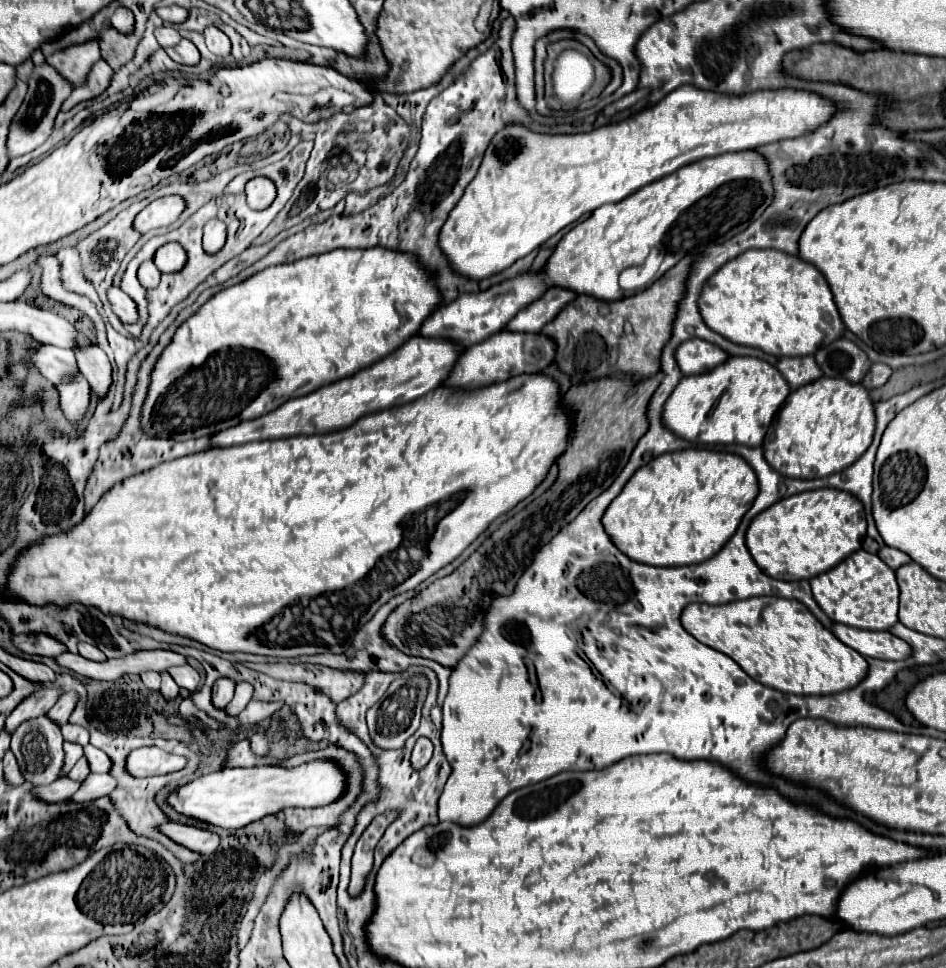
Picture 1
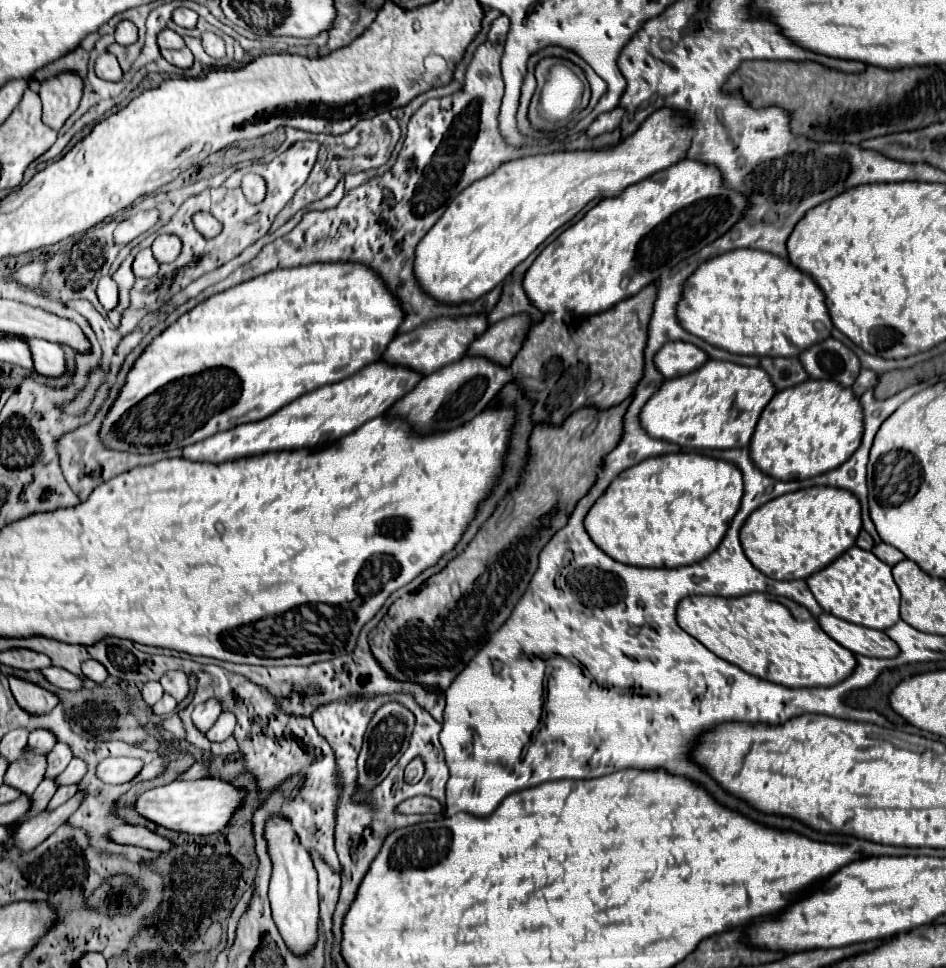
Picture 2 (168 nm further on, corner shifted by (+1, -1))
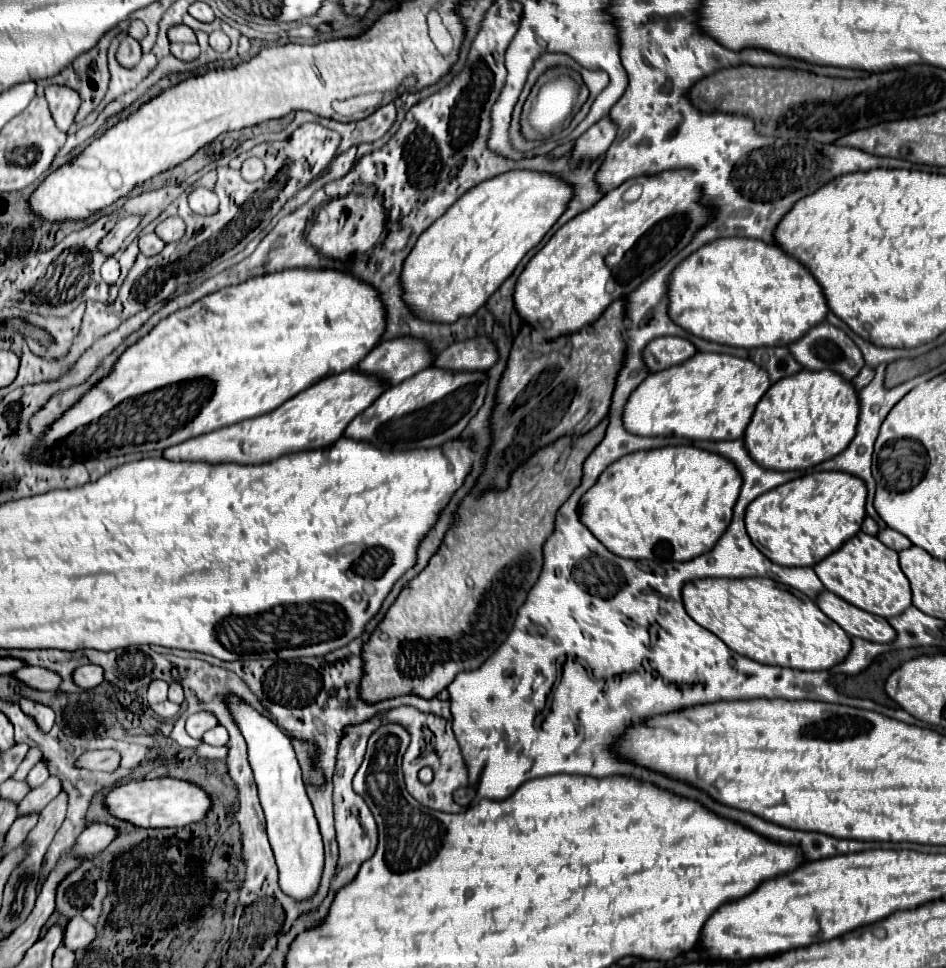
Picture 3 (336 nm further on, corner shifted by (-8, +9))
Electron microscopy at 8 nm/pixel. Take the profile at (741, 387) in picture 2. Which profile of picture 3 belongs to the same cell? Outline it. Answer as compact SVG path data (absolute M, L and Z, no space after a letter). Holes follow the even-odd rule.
M697 352L693 358L689 358L683 364L671 366L661 372L649 374L641 386L637 386L625 408L623 408L623 426L627 432L637 436L681 436L689 440L737 440L743 436L749 416L753 416L753 410L761 396L771 386L769 374L753 364L751 360L735 358L729 354L703 354Z

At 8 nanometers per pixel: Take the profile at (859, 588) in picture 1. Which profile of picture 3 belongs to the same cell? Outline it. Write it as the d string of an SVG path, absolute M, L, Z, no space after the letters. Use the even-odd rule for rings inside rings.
M857 532L837 552L833 552L825 560L817 562L813 566L813 570L827 590L835 592L843 600L847 600L849 604L853 604L865 612L871 612L871 614L877 614L883 618L891 618L891 616L905 612L911 606L909 580L903 574L903 570L899 568L897 552L893 552L891 548L881 544L871 534Z

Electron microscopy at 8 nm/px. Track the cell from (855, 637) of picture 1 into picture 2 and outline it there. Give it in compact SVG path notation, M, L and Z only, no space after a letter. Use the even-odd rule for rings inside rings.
M820 614L818 622L824 632L830 634L838 644L848 648L854 654L874 656L874 658L894 658L898 656L898 646L884 632L862 628L858 624L850 624L830 614Z

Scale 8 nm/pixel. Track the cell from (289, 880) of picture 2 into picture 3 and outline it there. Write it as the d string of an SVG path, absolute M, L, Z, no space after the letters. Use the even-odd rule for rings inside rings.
M225 696L225 704L247 742L247 758L259 788L259 800L267 818L267 834L275 860L279 866L279 884L285 894L303 900L315 894L323 872L323 842L313 814L311 800L305 792L301 766L289 736L285 736L267 716L259 714L253 706L239 696Z

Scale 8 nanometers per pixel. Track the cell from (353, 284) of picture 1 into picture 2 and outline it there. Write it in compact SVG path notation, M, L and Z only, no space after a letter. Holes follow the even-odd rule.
M314 262L312 266L296 266L288 270L274 270L264 276L256 276L244 284L238 284L234 288L228 288L226 292L220 292L216 296L210 296L208 300L200 302L196 308L180 316L172 326L168 326L134 362L126 386L122 388L118 400L110 408L104 426L102 426L102 442L108 448L124 450L124 452L138 452L138 454L156 454L156 452L170 452L176 448L186 448L190 444L196 444L200 440L206 440L218 432L230 430L244 422L256 422L262 418L268 418L282 406L290 404L292 400L300 398L306 392L312 392L320 386L340 382L364 366L378 362L386 350L386 346L394 340L398 334L398 326L404 322L404 314L400 314L400 300L376 278L376 270L368 270L368 266L360 266L360 262Z

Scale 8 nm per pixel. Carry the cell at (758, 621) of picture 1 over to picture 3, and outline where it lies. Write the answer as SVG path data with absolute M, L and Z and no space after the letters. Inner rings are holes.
M699 578L683 586L683 604L687 614L719 636L733 652L753 658L761 664L827 670L845 660L851 650L851 638L829 620L819 606L805 594L779 588L769 578Z

